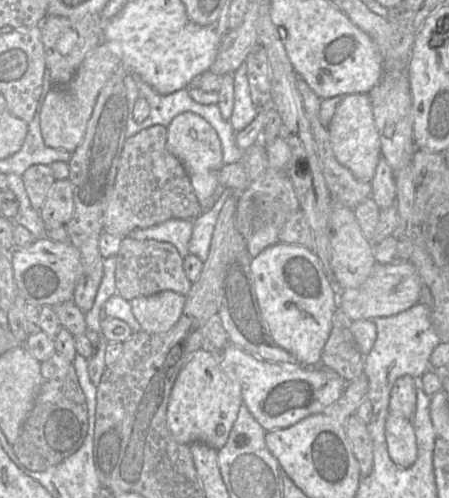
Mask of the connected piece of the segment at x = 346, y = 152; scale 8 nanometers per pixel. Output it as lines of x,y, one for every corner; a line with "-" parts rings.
368,94
345,95
337,105
328,129
337,161
348,168
358,180
370,183
382,154
379,133

